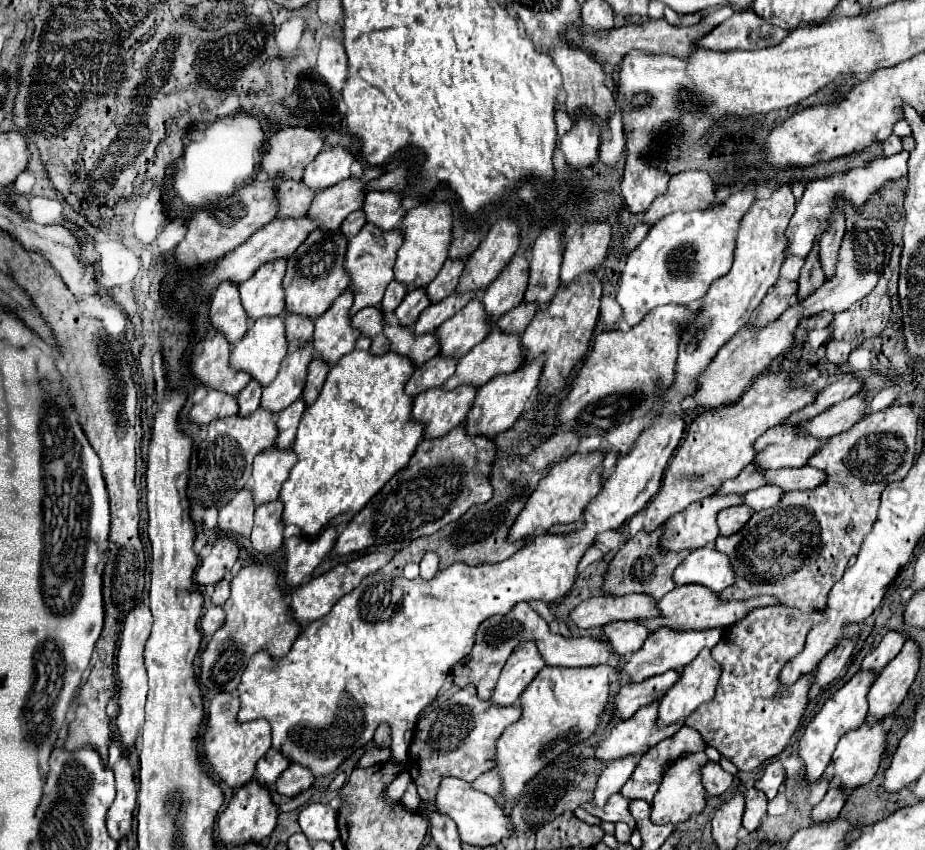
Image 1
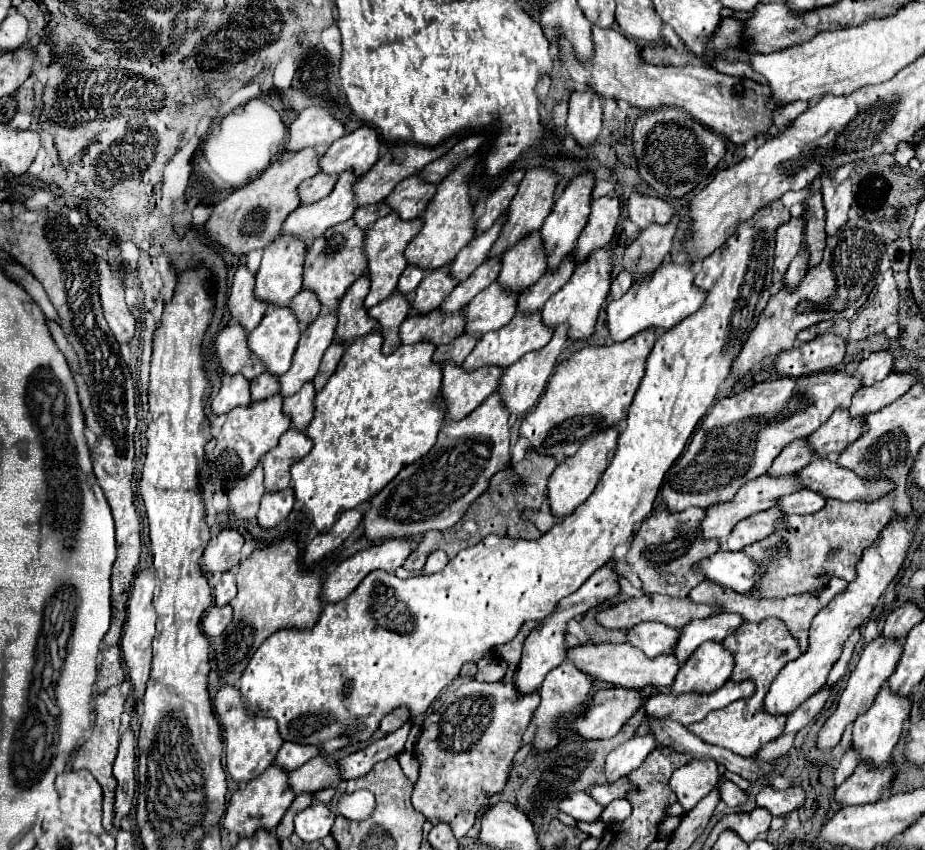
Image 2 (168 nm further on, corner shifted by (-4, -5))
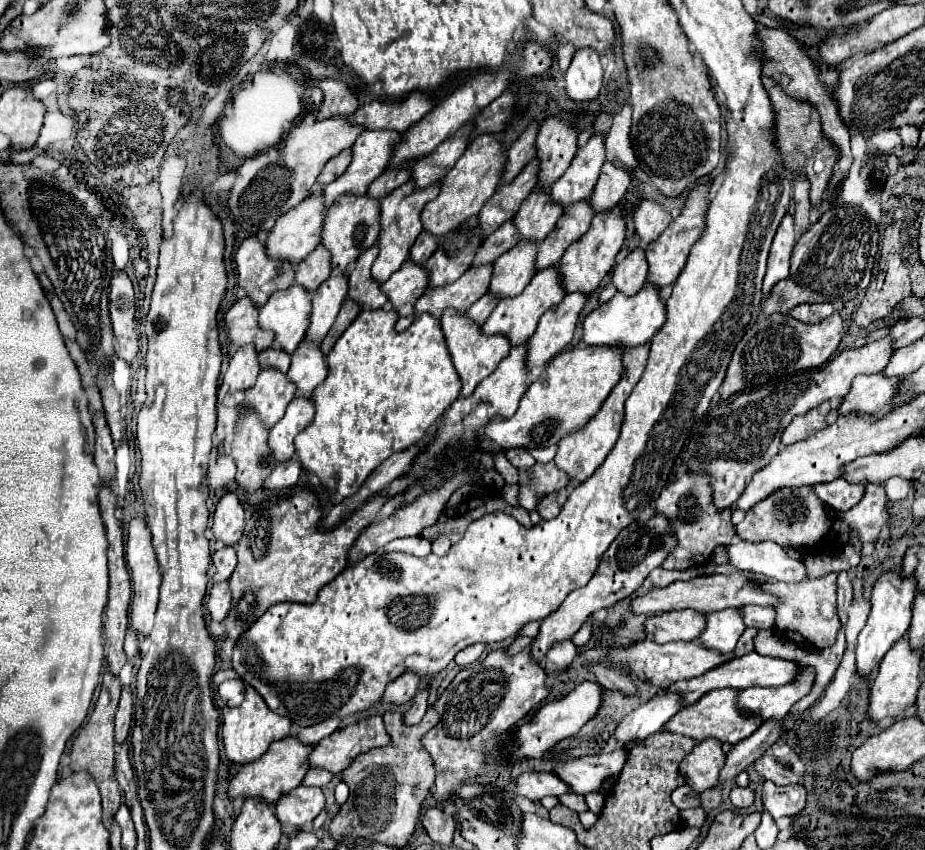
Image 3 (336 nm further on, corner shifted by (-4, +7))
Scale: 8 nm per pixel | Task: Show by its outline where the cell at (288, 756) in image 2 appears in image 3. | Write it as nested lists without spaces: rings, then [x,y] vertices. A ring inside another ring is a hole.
[[[329,717],[329,719],[325,719],[323,723],[317,723],[317,725],[299,729],[295,737],[297,737],[301,743],[305,743],[305,745],[317,745],[323,737],[331,735],[331,733],[339,727],[339,723],[341,723],[341,719],[337,719],[337,717]]]

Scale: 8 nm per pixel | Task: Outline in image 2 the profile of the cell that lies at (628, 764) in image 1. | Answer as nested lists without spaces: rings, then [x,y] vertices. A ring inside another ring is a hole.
[[[647,733],[647,735],[633,735],[631,739],[621,743],[617,749],[613,749],[607,755],[605,779],[609,783],[613,783],[619,777],[631,773],[633,769],[637,769],[647,759],[647,755],[655,747],[657,747],[657,739],[651,733]]]

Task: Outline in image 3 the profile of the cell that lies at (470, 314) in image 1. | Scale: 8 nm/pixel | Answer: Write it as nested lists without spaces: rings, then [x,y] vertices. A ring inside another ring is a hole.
[[[517,243],[513,251],[507,251],[493,263],[493,275],[489,283],[489,293],[499,299],[519,295],[533,277],[533,259],[537,257],[537,247],[533,243]]]

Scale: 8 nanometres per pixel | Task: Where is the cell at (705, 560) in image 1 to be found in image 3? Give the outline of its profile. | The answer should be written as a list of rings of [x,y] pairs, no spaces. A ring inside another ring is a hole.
[[[735,541],[727,545],[727,557],[729,565],[733,565],[735,569],[747,573],[761,573],[775,581],[799,583],[807,579],[805,565],[797,559],[791,559],[787,551],[773,541]]]

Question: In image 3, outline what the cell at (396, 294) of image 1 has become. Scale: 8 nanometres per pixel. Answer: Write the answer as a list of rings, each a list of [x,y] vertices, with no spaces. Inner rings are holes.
[[[423,231],[423,233],[417,237],[417,241],[413,243],[411,253],[409,253],[409,259],[411,259],[413,263],[417,263],[417,265],[425,265],[425,261],[429,259],[429,255],[433,255],[435,247],[437,247],[437,239],[435,239],[433,235],[429,235],[429,233]]]

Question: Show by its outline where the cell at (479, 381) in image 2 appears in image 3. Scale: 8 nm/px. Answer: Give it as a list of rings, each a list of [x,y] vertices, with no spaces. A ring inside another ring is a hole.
[[[449,311],[449,315],[445,315],[445,319],[441,321],[441,329],[445,333],[447,349],[449,349],[449,355],[453,359],[453,365],[457,369],[457,375],[463,383],[461,395],[469,397],[469,395],[473,395],[475,387],[497,369],[501,359],[505,359],[509,355],[509,351],[511,351],[509,341],[505,341],[505,337],[501,337],[501,335],[495,335],[495,337],[481,335],[481,329],[477,325],[469,323],[465,313],[453,315],[453,311]]]

